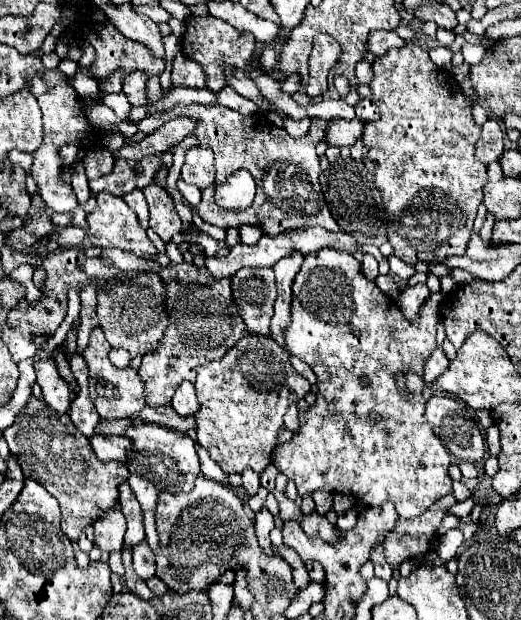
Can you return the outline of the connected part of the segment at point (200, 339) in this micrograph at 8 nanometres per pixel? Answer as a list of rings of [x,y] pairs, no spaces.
[[[167,264],[161,266],[155,272],[163,286],[165,286],[165,312],[169,314],[169,326],[165,328],[165,338],[161,338],[159,346],[151,350],[149,354],[143,356],[143,364],[139,368],[139,374],[143,376],[145,382],[145,396],[147,396],[147,406],[169,406],[171,398],[181,382],[195,382],[197,368],[213,362],[217,358],[223,358],[227,350],[231,350],[237,340],[253,334],[245,326],[237,304],[233,302],[231,294],[231,278],[213,278],[207,268],[197,268],[195,264]]]

